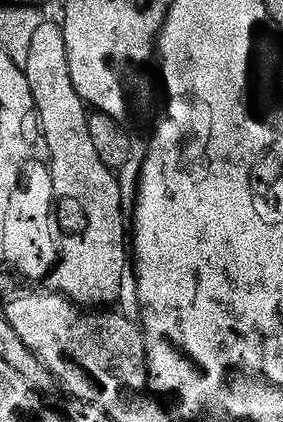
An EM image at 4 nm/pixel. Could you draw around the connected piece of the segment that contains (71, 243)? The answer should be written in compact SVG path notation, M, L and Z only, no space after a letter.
M44 20L34 33L30 45L29 62L25 69L29 88L33 92L35 111L39 113L44 140L49 155L54 209L57 211L57 230L61 235L61 249L57 254L54 270L49 275L50 289L63 294L76 306L107 308L119 298L123 290L123 277L129 274L129 226L123 223L123 190L119 187L116 171L101 164L97 148L89 136L89 110L83 97L73 88L73 76L69 76L69 56L65 48L63 27L58 21Z

